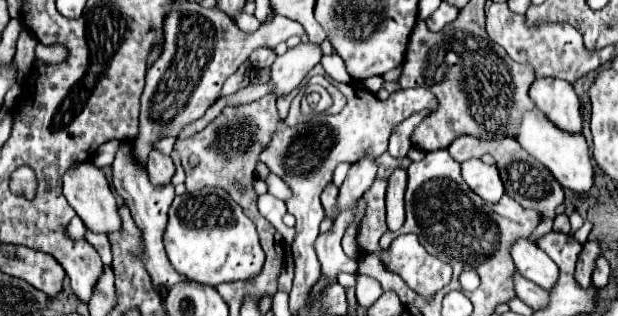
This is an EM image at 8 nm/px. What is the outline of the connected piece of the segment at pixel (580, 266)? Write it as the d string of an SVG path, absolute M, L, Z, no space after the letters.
M588 240L584 244L584 250L576 264L576 280L582 288L588 288L592 284L592 272L594 272L594 266L600 254L602 254L602 248L598 240Z

